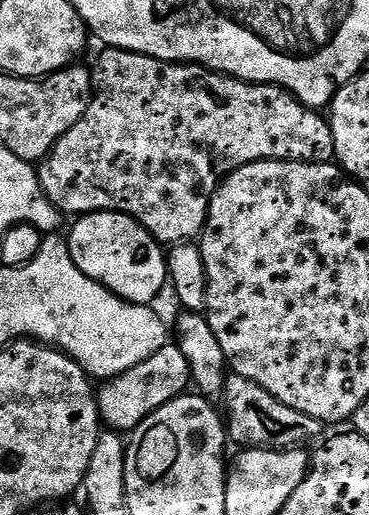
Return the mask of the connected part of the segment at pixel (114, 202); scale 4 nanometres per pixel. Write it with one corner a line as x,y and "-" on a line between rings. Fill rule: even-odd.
124,49
102,50
104,53
93,64
91,75
91,100
87,103
85,115
56,143
46,158
38,162
37,170
41,187
45,195
64,215
82,215
84,213
127,213
137,223
145,226
164,246
170,247
180,243
191,243
202,234
207,222
207,208
211,196
219,182
233,170
257,161
299,161
315,164
330,164
334,160
335,144
333,133
328,120
316,110
296,100
291,93
277,85
261,85
255,82
244,82
235,77
216,73
206,69
204,65
190,63
172,63
159,61
155,57
146,57
140,53
130,53

